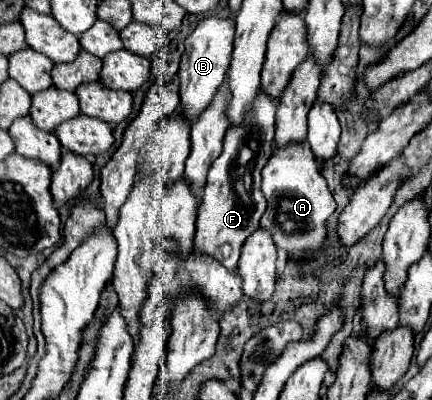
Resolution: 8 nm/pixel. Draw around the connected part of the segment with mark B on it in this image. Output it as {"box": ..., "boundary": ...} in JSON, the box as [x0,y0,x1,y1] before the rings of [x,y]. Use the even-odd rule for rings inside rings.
{"box":[179,17,235,119],"boundary":[[[205,17],[197,23],[193,33],[185,39],[185,53],[179,65],[181,79],[181,101],[187,119],[195,119],[213,99],[217,87],[225,81],[225,73],[229,69],[231,53],[233,53],[233,35],[235,35],[235,17]]]}

